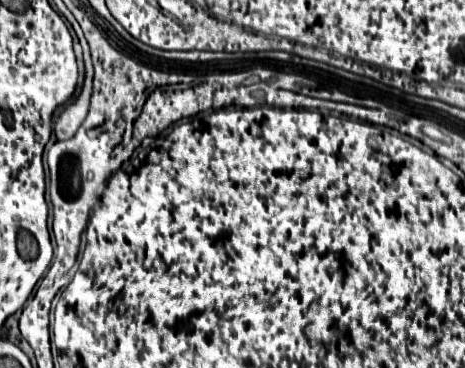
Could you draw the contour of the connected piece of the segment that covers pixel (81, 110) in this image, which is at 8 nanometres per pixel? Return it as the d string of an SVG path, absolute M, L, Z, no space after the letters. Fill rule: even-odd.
M83 46L83 56L85 56L85 68L87 68L87 76L85 76L85 84L81 94L63 106L61 114L55 118L53 130L57 140L65 140L71 138L77 128L81 126L81 122L87 116L87 108L89 108L89 96L91 96L91 62L89 62L89 54L87 54L87 46Z

